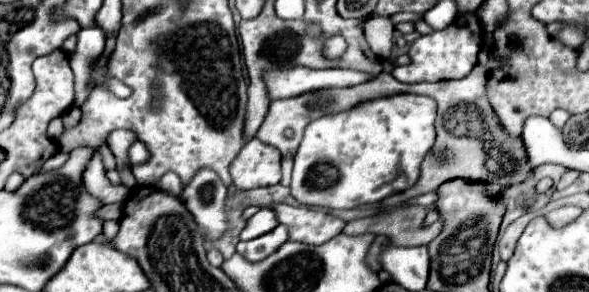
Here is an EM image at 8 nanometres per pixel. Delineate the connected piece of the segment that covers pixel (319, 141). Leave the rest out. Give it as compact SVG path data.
M407 93L361 103L351 111L327 115L309 123L295 155L291 195L295 195L295 199L303 205L345 209L347 203L351 203L349 207L359 207L361 203L379 203L393 193L409 189L419 177L423 155L435 143L435 111L437 103L431 97Z

